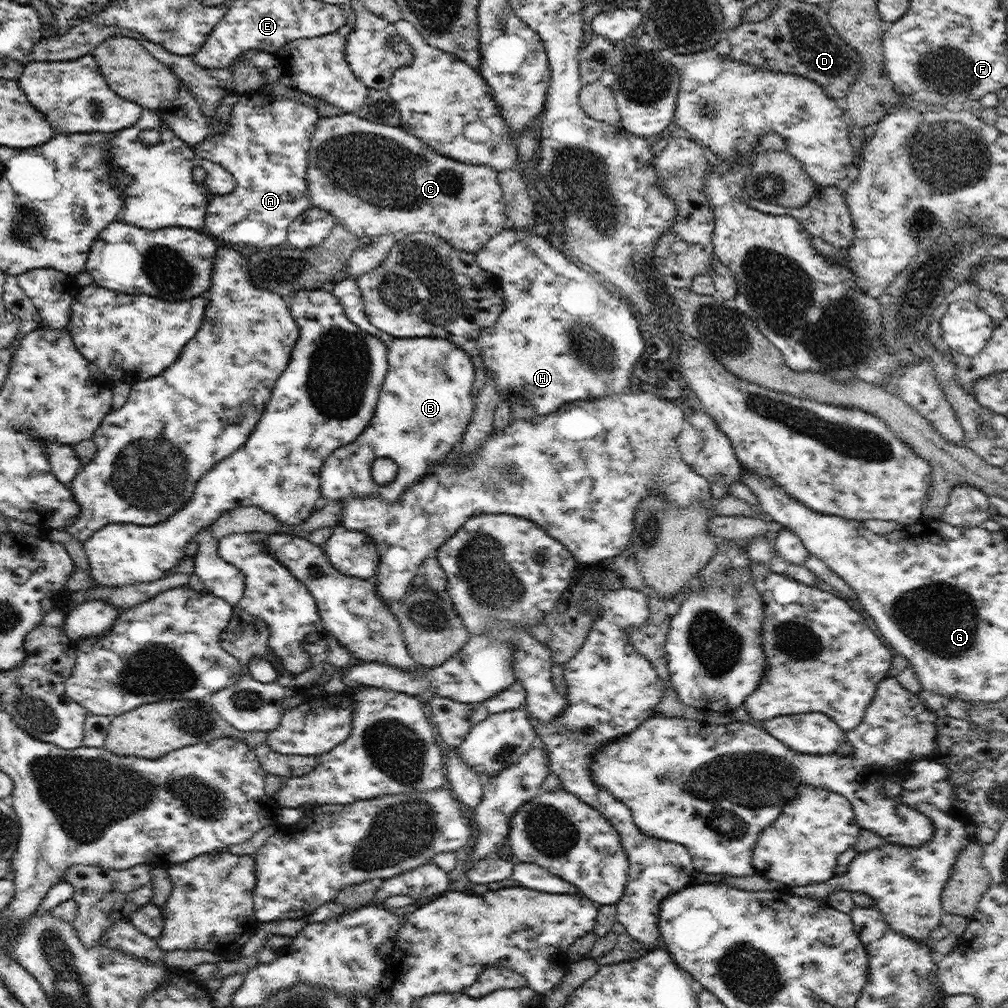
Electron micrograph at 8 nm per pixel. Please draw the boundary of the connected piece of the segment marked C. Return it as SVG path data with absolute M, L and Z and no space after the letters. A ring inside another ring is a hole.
M358 113L320 117L316 121L306 178L311 204L329 212L338 224L360 239L383 234L397 236L430 232L456 250L476 254L498 231L509 225L498 173L486 164L468 164L438 154L421 138L401 126L372 122Z

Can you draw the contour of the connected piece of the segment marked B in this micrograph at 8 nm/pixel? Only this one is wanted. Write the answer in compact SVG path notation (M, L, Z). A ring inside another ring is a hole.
M348 277L341 282L336 283L332 294L334 294L334 296L338 298L338 301L342 303L346 318L348 318L350 322L354 323L354 325L358 326L362 331L367 332L372 336L377 336L382 342L384 342L384 344L386 344L386 349L388 349L387 362L389 367L385 376L384 384L381 386L379 392L374 414L372 419L369 421L368 426L366 426L366 429L360 433L360 436L358 436L354 442L349 442L344 446L334 449L333 453L330 454L329 457L326 457L326 460L323 462L319 474L321 496L328 498L329 500L342 500L344 498L352 498L353 496L364 498L365 496L369 496L369 494L379 494L379 496L384 500L387 500L387 502L396 502L411 486L414 486L415 482L419 483L421 478L425 477L425 474L427 474L429 468L431 468L433 464L437 464L439 460L443 460L443 458L453 450L453 448L460 442L462 433L467 430L470 418L474 414L476 406L475 397L471 393L473 382L475 381L475 366L473 365L470 356L464 350L458 348L458 346L456 346L456 344L451 340L436 337L398 338L391 334L386 334L386 332L379 330L376 326L373 326L366 317L362 292L357 286L357 282L354 278Z

